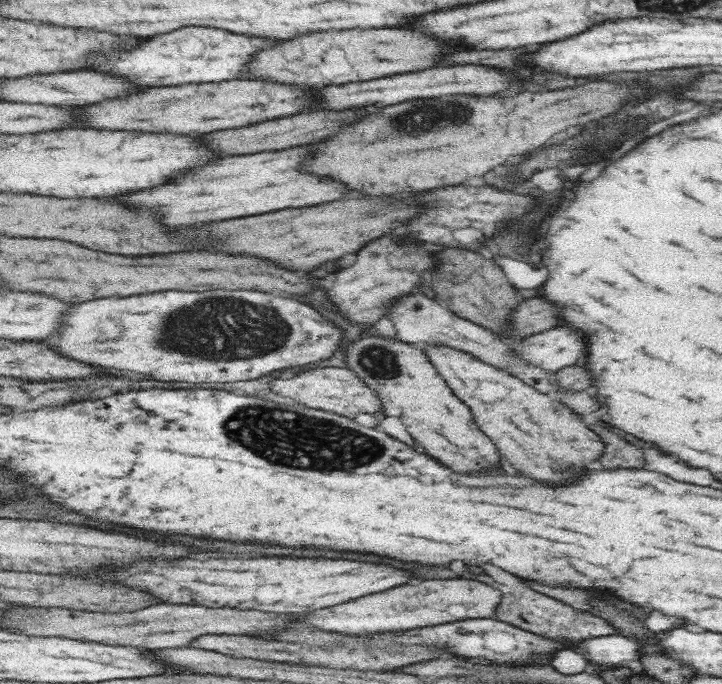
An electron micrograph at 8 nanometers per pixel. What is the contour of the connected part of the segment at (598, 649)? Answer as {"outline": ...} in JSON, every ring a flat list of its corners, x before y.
{"outline":[[601,636,590,638,578,644,583,654,593,664,603,664,609,668,627,668,631,664,639,664,639,642,625,636]]}

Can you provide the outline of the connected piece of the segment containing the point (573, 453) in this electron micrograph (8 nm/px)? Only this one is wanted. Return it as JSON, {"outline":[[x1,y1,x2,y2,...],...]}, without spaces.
{"outline":[[427,343,426,354,454,393,472,408,480,429,523,474,565,484,583,472,585,462,593,462,603,454,599,434,589,430,579,414,557,402,553,395,543,394,509,371,455,347]]}

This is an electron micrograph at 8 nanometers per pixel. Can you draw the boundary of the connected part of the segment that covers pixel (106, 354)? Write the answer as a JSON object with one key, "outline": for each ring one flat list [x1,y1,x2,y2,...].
{"outline":[[167,290,167,292,155,292,155,294,131,296,131,298,101,298,101,300,75,304,69,310,69,314,63,318,62,324,63,328,59,336,49,337,49,346,59,350,61,354,75,358,79,362,87,362,89,366,95,366,99,370,111,370,111,374,151,374,153,380,163,380,163,382,241,382,241,380,258,379,271,372,279,372,283,368,305,366,305,364,327,360,335,354,335,350,341,350,341,340,343,340,343,330,337,328,327,318,323,318,315,307,301,304,299,300,293,300,293,298,281,298,281,296,257,292,257,290,209,290,209,292]]}

